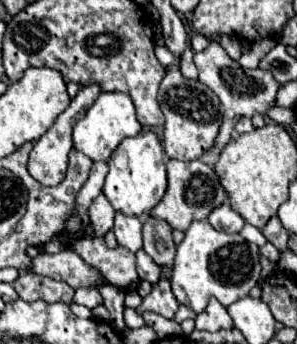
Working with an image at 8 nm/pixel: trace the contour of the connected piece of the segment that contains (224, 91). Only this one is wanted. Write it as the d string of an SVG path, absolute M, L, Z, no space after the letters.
M213 40L207 50L195 52L195 64L197 64L197 70L199 70L199 80L205 86L209 86L219 96L219 100L223 104L221 132L219 132L219 136L215 140L215 146L211 148L211 152L217 152L229 142L229 136L233 132L233 124L241 116L251 118L253 114L267 114L267 110L275 106L273 96L277 96L277 88L281 88L281 82L273 80L273 74L265 72L261 68L255 68L255 70L241 68L237 60L227 56L227 52L221 48L221 44L217 40Z

